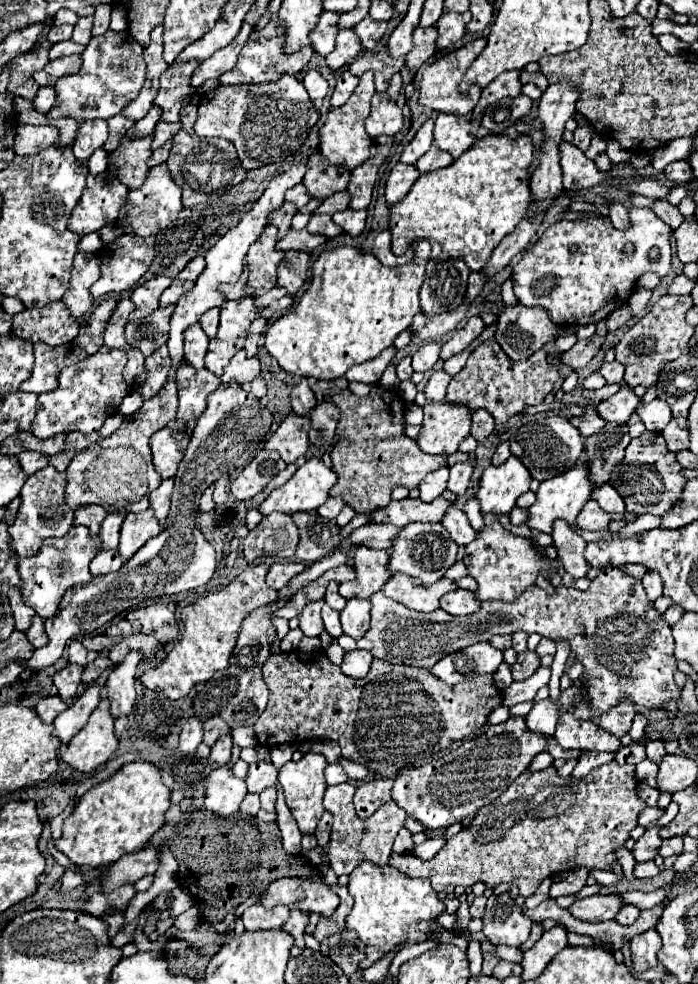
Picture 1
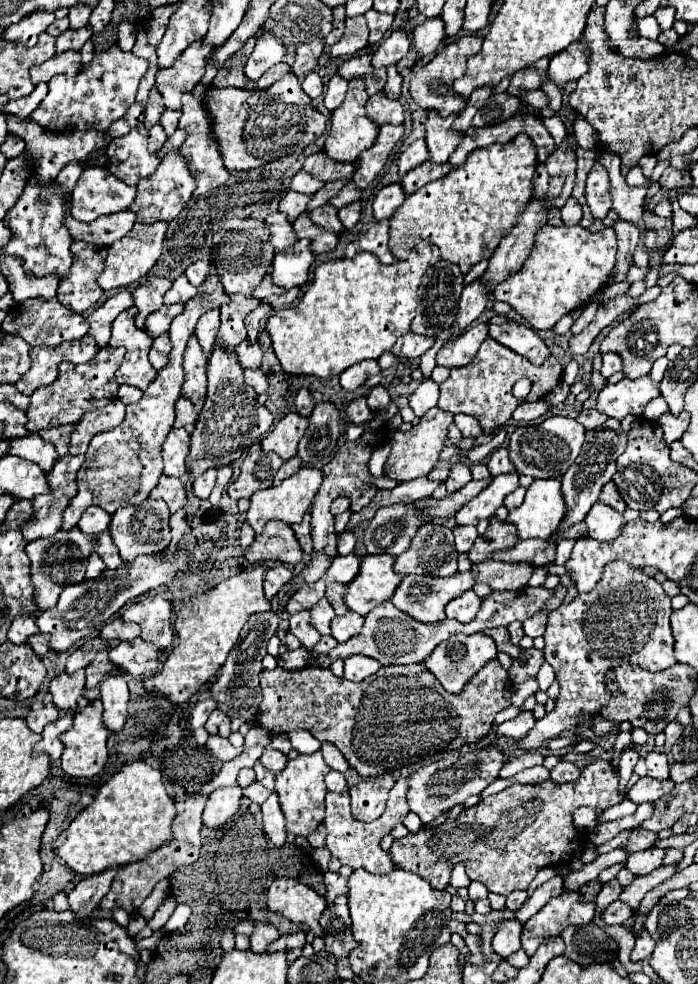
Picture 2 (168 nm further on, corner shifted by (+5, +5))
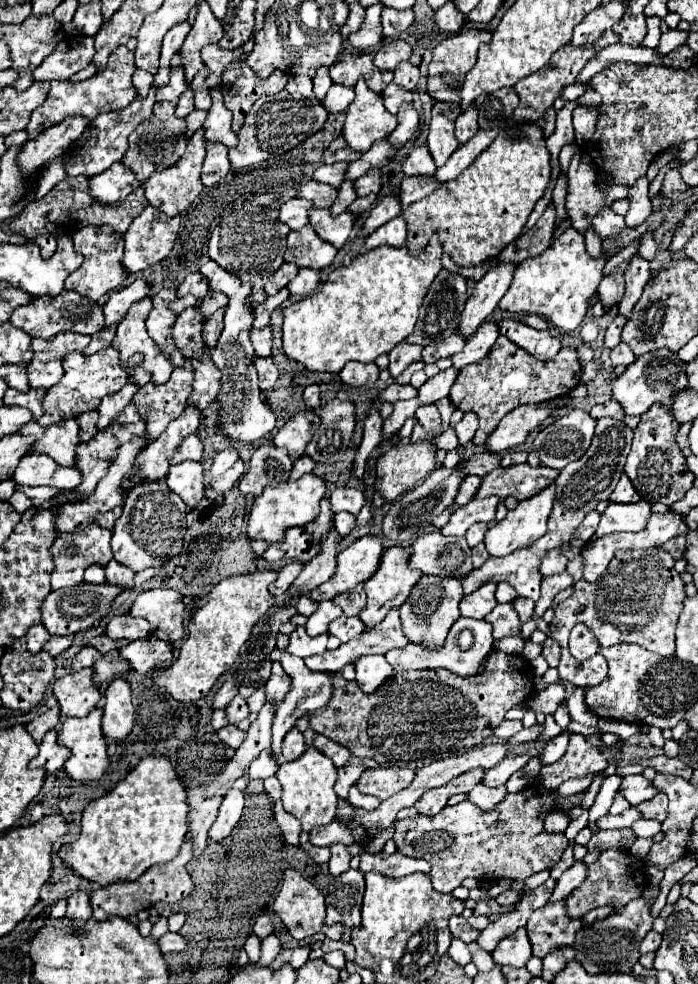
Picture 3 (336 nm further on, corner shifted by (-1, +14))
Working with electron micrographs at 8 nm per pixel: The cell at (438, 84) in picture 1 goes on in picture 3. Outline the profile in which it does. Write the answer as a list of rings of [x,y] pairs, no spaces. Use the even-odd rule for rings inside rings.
[[[470,29],[470,31],[462,31],[456,33],[452,37],[446,37],[442,43],[438,43],[434,47],[432,53],[432,63],[428,65],[428,95],[436,101],[452,101],[458,103],[460,101],[460,87],[462,87],[462,79],[466,77],[466,73],[474,67],[476,63],[476,53],[480,43],[490,41],[492,33],[490,31],[478,31],[478,29]]]

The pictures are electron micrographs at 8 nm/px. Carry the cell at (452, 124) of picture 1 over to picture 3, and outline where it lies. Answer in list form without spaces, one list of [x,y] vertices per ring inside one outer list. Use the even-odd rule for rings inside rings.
[[[436,103],[432,107],[432,121],[428,133],[428,151],[438,167],[442,167],[450,155],[458,149],[454,137],[454,123],[460,115],[460,105],[456,103]]]

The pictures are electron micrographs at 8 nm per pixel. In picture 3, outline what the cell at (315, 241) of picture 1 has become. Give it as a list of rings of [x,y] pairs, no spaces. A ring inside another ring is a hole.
[[[312,209],[310,211],[310,223],[316,229],[316,233],[320,233],[320,237],[328,243],[332,243],[336,249],[340,249],[354,225],[354,213],[346,211],[338,217],[330,215],[330,209]]]

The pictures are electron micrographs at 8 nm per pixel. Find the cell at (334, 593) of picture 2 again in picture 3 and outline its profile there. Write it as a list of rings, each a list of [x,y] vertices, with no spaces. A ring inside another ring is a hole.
[[[356,585],[354,589],[350,591],[344,591],[340,593],[336,599],[334,599],[346,617],[356,617],[364,611],[364,605],[366,605],[366,593],[364,593],[364,585]]]

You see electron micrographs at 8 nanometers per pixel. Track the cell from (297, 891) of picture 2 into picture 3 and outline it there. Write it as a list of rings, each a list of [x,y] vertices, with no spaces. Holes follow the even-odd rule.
[[[288,869],[286,875],[284,875],[284,883],[282,883],[282,889],[272,905],[274,913],[282,919],[284,927],[288,929],[288,933],[296,939],[296,941],[304,941],[316,933],[324,933],[328,935],[330,939],[342,939],[342,933],[340,929],[334,929],[334,927],[328,927],[324,923],[324,917],[326,917],[326,907],[324,907],[324,895],[308,881],[304,879],[298,871],[294,869]]]

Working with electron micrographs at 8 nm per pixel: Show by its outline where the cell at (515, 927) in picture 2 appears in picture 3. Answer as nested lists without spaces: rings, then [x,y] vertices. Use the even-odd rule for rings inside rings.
[[[518,929],[516,933],[512,933],[504,941],[500,941],[500,945],[494,949],[492,957],[494,957],[494,963],[500,967],[502,965],[526,967],[528,959],[532,957],[532,949],[530,949],[526,929]]]

